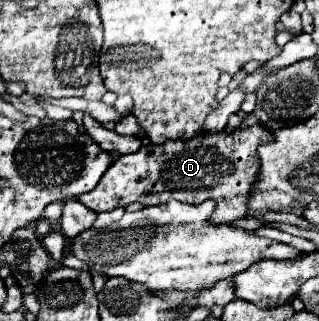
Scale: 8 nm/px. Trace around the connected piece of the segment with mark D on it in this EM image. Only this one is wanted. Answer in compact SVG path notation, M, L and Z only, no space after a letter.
M248 115L240 129L234 133L208 133L186 141L166 141L162 145L146 145L130 155L120 155L110 169L102 175L102 181L94 191L78 197L82 205L96 213L126 207L134 201L144 205L160 205L176 199L180 203L198 205L206 199L216 201L216 209L210 217L212 223L230 223L246 217L246 197L252 183L258 177L260 159L256 147L270 137L254 115Z

